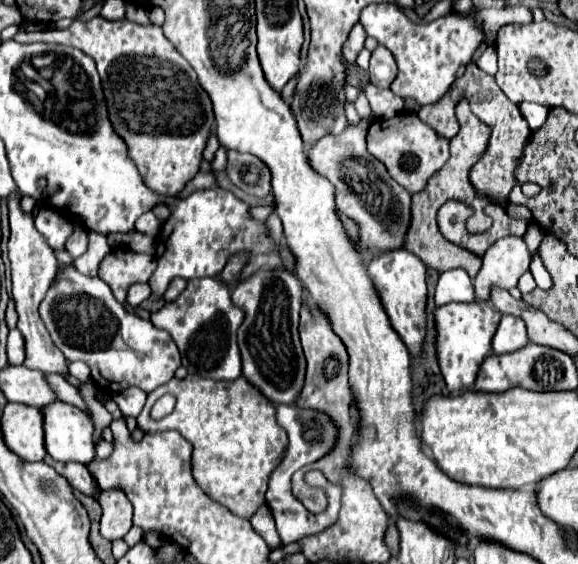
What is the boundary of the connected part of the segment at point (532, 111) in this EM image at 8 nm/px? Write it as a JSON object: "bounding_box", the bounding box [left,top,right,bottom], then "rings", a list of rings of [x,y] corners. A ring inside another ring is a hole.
{"bounding_box":[519,102,551,132],"rings":[[[533,102],[519,104],[519,106],[521,106],[521,112],[523,112],[525,120],[529,122],[531,132],[537,132],[547,122],[547,114],[551,112],[549,106],[541,106],[541,104],[533,104]]]}

